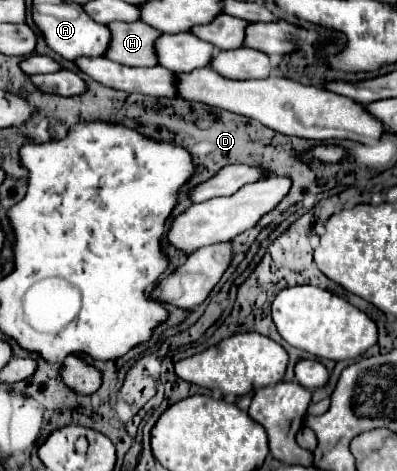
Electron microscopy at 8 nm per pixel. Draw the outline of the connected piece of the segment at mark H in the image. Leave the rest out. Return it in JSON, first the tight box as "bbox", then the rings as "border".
{"bbox":[104,21,160,67],"border":[[[142,21],[108,23],[110,29],[110,45],[104,57],[128,65],[128,67],[154,67],[158,61],[154,59],[154,39],[158,39],[160,31],[146,27]]]}

